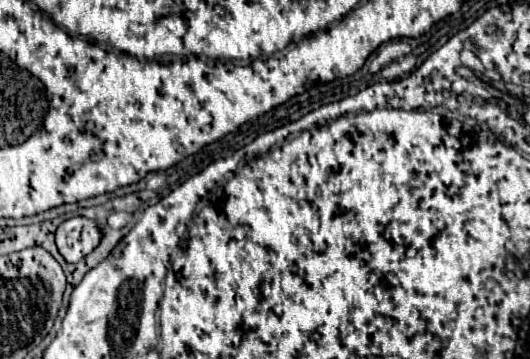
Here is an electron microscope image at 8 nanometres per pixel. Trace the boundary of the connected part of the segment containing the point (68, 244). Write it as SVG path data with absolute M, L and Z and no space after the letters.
M77 216L71 220L65 220L57 228L57 248L63 254L67 262L79 262L85 258L101 240L101 230L97 224L89 218Z

